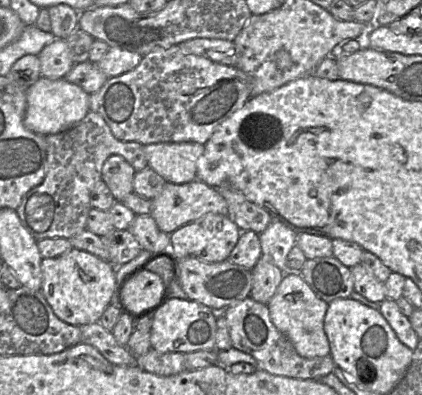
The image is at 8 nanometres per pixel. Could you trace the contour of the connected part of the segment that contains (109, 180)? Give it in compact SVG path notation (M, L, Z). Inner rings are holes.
M119 155L108 157L102 166L102 180L110 189L117 202L133 191L133 178L135 170Z

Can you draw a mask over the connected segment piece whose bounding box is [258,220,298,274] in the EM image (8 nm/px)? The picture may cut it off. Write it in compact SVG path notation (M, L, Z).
M272 220L268 227L260 234L261 257L267 258L283 273L287 273L287 255L296 245L297 235L279 221Z

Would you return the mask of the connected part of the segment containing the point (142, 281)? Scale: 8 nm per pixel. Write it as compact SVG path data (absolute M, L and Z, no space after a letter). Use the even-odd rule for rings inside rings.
M139 271L122 282L119 296L127 311L139 314L157 303L161 291L162 283L157 274L151 271Z

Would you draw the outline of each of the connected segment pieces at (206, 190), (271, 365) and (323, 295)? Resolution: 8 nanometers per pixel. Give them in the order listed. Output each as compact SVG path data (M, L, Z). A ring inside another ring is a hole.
M198 179L182 184L166 182L162 190L151 199L150 215L158 228L168 235L207 213L227 216L227 203L215 188Z
M247 297L228 306L224 316L232 347L251 355L256 360L255 369L297 379L319 379L333 372L335 364L330 355L304 358L296 352L291 342L272 323L267 305Z
M334 256L306 259L298 273L316 296L326 303L349 298L354 291L350 269Z

